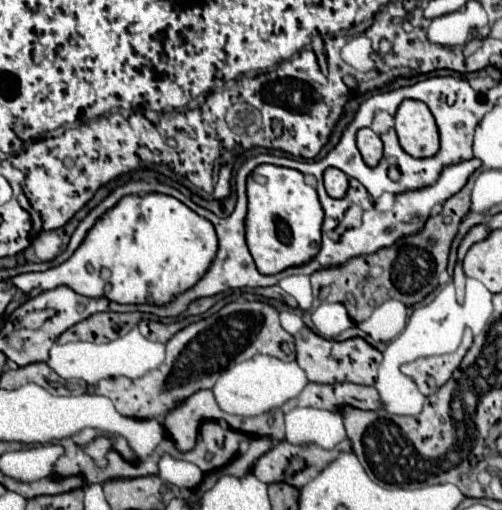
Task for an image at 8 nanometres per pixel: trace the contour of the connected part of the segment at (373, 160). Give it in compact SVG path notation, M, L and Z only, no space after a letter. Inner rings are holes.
M361 128L357 132L357 148L363 156L363 160L369 166L375 166L383 158L383 144L381 138L371 128Z

